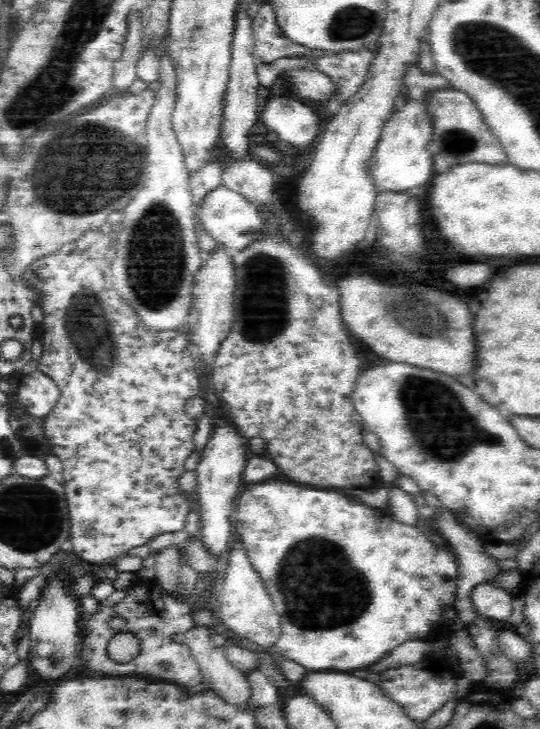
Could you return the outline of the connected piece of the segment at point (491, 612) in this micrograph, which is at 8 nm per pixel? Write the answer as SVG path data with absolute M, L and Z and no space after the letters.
M480 584L472 590L472 604L476 616L504 622L512 616L512 594L492 584Z

